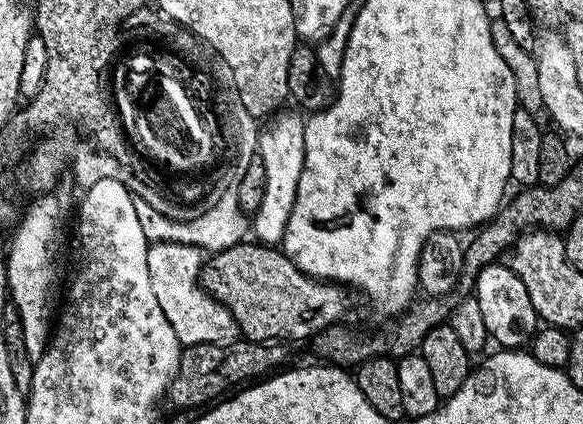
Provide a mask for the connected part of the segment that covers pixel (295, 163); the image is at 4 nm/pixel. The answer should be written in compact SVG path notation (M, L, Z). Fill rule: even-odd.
M281 109L260 128L257 137L257 154L261 155L266 169L266 187L263 189L262 204L251 219L251 231L266 245L280 244L285 235L285 226L291 209L295 205L297 182L303 173L305 160L305 120L300 110Z

